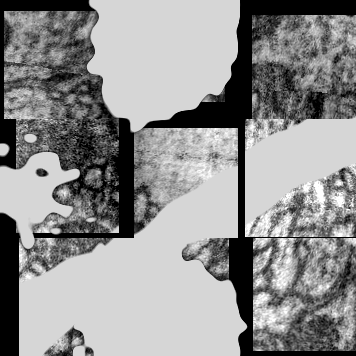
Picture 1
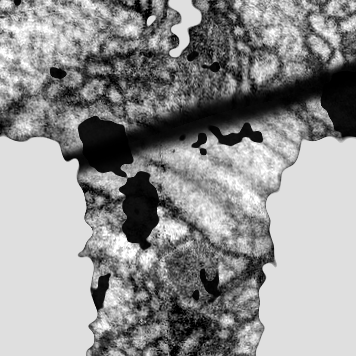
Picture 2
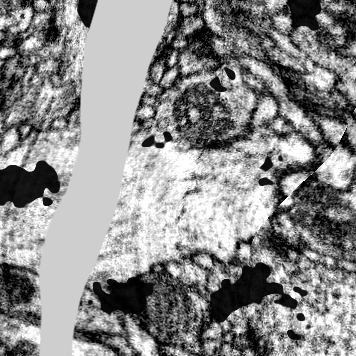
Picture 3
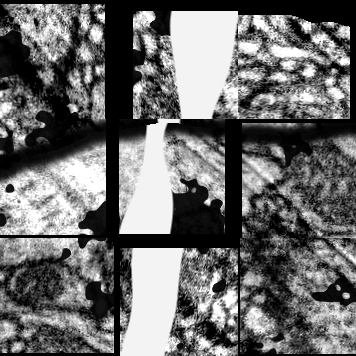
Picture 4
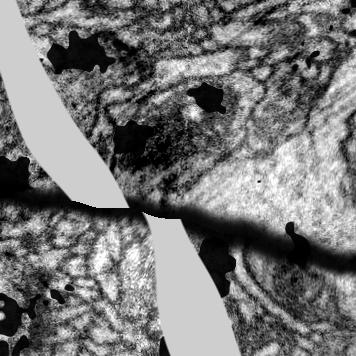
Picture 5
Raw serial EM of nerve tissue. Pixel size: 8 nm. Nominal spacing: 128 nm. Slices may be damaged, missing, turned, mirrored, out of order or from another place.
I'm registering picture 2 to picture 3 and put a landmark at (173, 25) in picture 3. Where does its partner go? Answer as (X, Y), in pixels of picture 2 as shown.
(244, 24)

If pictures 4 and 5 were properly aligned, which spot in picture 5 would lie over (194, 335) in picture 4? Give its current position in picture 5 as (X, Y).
(142, 321)

